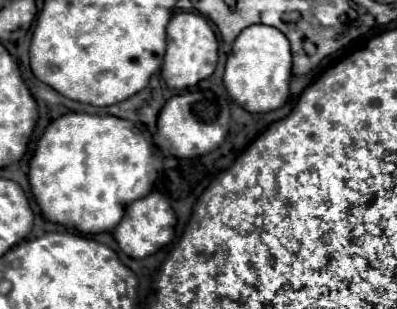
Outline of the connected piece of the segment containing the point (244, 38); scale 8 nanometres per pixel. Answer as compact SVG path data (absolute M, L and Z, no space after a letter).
M265 24L245 28L233 42L233 50L225 64L223 84L229 96L247 112L271 112L285 104L291 80L291 50L287 36Z

